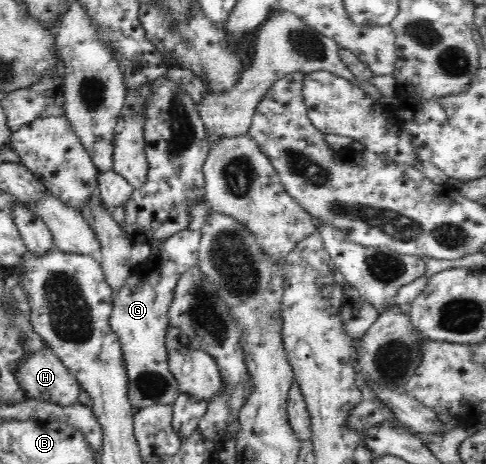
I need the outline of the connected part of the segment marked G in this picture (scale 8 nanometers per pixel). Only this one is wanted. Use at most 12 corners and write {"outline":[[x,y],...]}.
{"outline":[[202,232],[152,242],[113,298],[137,409],[180,394],[168,311]]}

